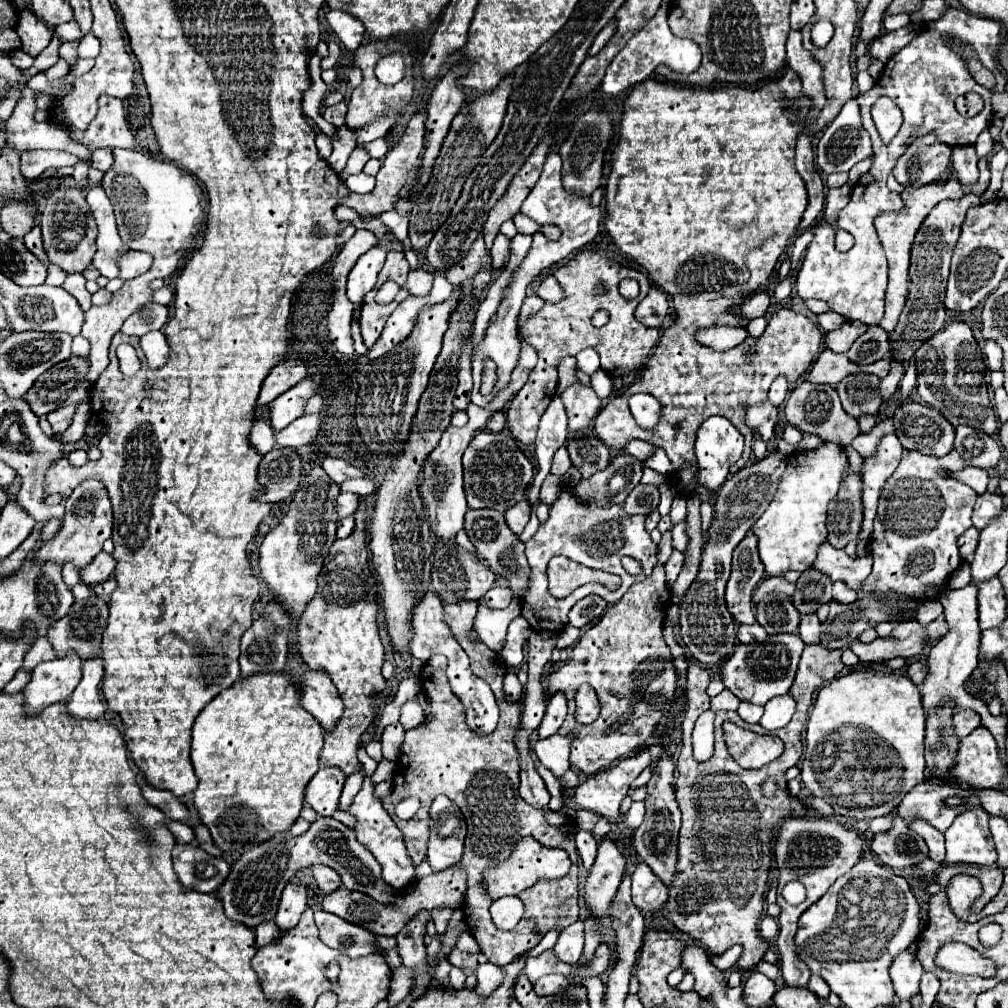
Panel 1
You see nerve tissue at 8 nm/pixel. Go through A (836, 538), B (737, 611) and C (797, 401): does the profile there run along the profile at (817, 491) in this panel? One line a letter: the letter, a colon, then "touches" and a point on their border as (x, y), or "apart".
A: touches (830, 501)
B: touches (758, 553)
C: touches (833, 443)

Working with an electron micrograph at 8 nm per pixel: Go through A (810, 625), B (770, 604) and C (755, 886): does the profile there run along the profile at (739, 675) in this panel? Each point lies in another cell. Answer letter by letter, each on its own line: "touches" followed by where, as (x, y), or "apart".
A: touches (801, 637)
B: touches (782, 632)
C: touches (797, 668)

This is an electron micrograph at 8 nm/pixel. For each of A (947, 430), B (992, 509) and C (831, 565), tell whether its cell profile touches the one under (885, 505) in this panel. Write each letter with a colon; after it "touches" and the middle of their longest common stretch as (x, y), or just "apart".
A: touches (928, 454)
B: touches (972, 511)
C: touches (870, 572)

